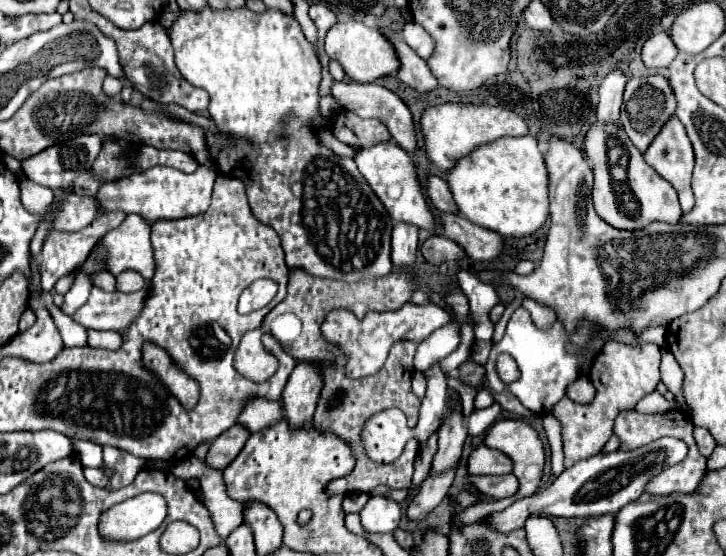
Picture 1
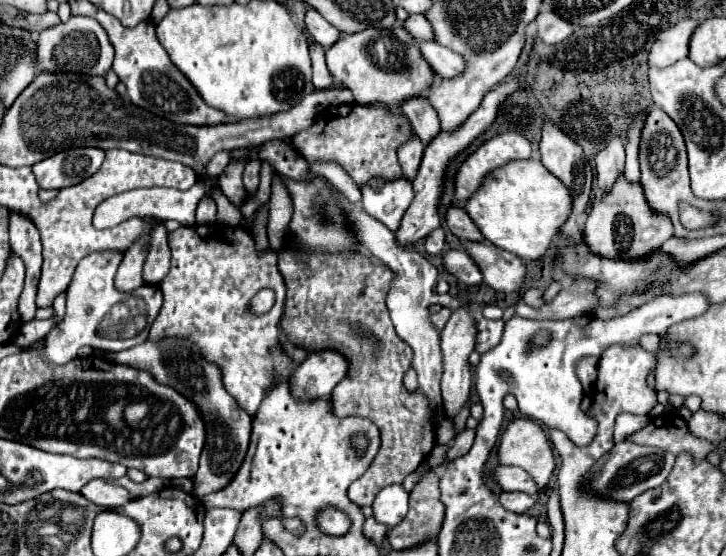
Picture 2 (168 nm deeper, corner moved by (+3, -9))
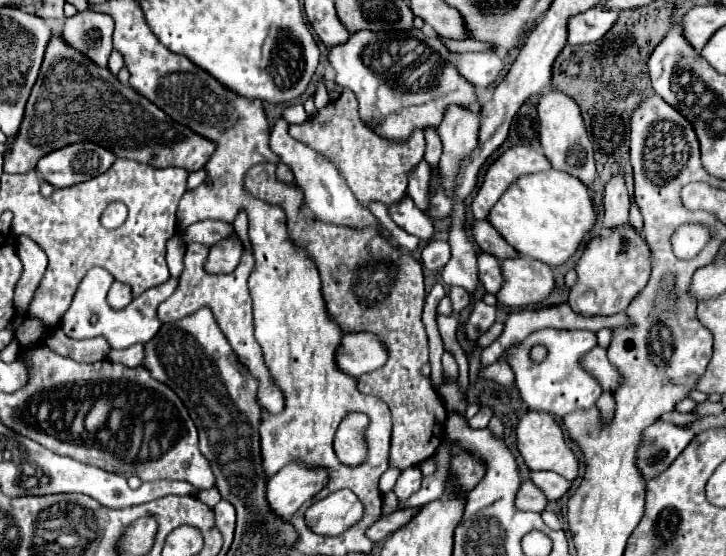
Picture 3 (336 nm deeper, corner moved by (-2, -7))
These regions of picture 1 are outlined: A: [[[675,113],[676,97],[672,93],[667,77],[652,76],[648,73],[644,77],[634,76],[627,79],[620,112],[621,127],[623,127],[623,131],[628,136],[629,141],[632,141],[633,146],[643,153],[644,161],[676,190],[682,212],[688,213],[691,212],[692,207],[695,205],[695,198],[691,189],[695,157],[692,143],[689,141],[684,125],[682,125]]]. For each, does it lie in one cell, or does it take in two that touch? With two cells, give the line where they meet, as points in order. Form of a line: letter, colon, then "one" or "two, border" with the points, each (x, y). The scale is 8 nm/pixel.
A: two, border (674, 115), (672, 114), (660, 127), (643, 153)

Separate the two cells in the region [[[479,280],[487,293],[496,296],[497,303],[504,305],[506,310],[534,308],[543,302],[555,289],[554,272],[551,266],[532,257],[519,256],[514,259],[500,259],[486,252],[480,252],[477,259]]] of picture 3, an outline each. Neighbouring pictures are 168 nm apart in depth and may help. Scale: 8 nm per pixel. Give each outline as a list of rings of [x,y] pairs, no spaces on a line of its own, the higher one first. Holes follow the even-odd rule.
[[[480,252],[477,267],[479,280],[483,284],[485,292],[493,293],[496,296],[505,282],[500,259],[486,252]]]
[[[519,256],[501,261],[504,285],[496,295],[506,310],[534,308],[555,289],[551,266],[532,257]]]

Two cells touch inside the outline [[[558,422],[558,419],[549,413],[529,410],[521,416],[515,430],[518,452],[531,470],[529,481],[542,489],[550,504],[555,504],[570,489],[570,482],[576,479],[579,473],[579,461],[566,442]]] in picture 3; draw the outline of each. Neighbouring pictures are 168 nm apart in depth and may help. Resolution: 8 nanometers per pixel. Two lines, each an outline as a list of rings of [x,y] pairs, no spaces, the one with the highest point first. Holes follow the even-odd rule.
[[[529,410],[521,416],[516,427],[516,445],[531,472],[554,471],[571,482],[579,473],[579,461],[566,442],[563,429],[558,422],[558,419],[549,413]]]
[[[554,471],[531,472],[529,481],[542,489],[550,504],[555,504],[570,489],[570,481]]]

